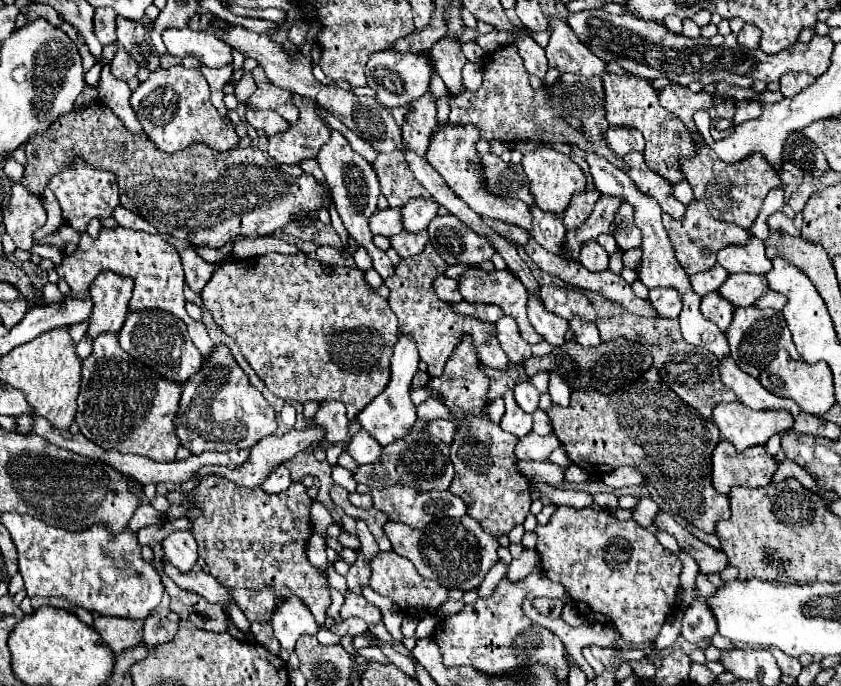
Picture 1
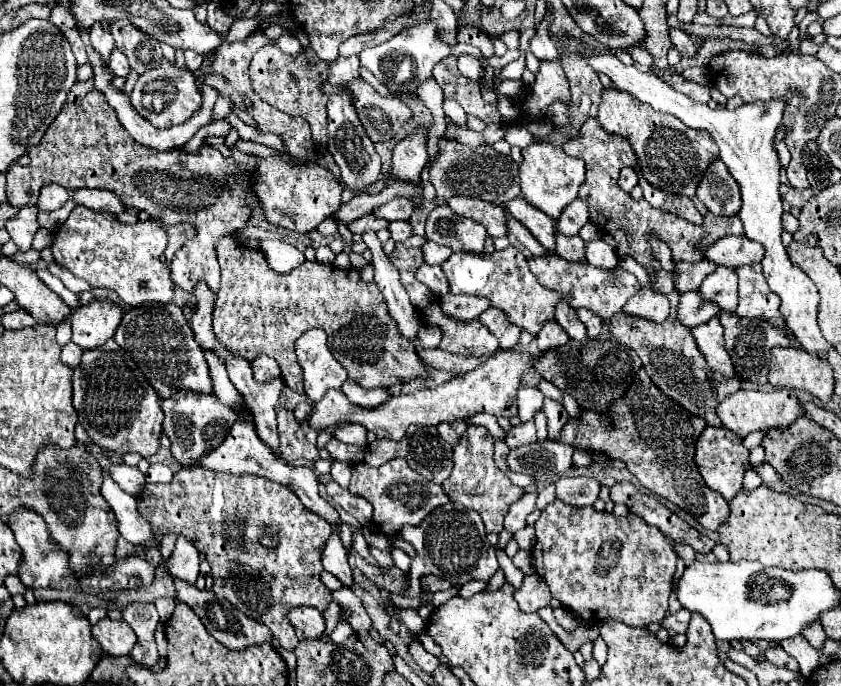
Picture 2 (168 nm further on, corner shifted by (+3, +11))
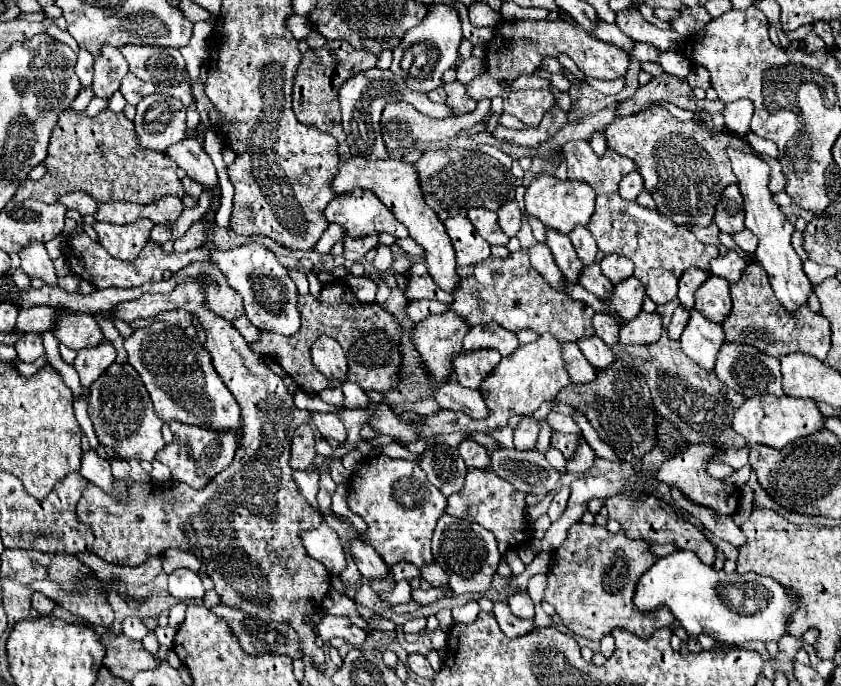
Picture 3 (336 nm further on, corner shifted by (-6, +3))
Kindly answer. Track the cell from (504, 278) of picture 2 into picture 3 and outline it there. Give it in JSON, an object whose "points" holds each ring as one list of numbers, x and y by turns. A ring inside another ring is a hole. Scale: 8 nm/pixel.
{"points":[[520,249,504,259,490,257,468,267,458,267,458,275,460,283,454,291,452,311,464,317,470,325,494,321,514,333,520,329,532,329,538,335,550,331,564,341,578,341,594,335,594,309,582,301,570,299,560,291,554,291,528,263,528,251]]}

